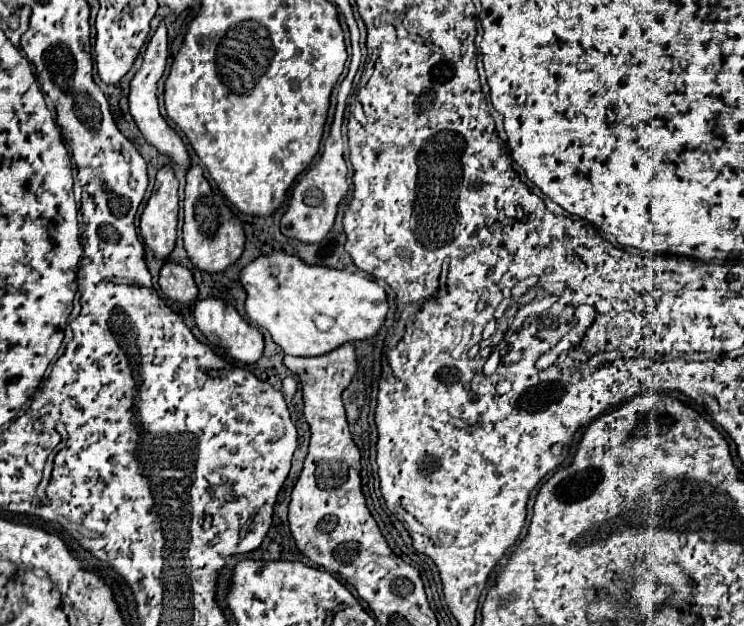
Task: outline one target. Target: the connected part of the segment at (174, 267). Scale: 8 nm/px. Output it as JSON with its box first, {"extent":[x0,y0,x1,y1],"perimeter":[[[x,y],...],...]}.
{"extent":[159,261,199,303],"perimeter":[[[167,261],[161,267],[159,287],[169,299],[175,299],[179,303],[191,303],[197,299],[197,293],[199,293],[191,269],[175,261]]]}

